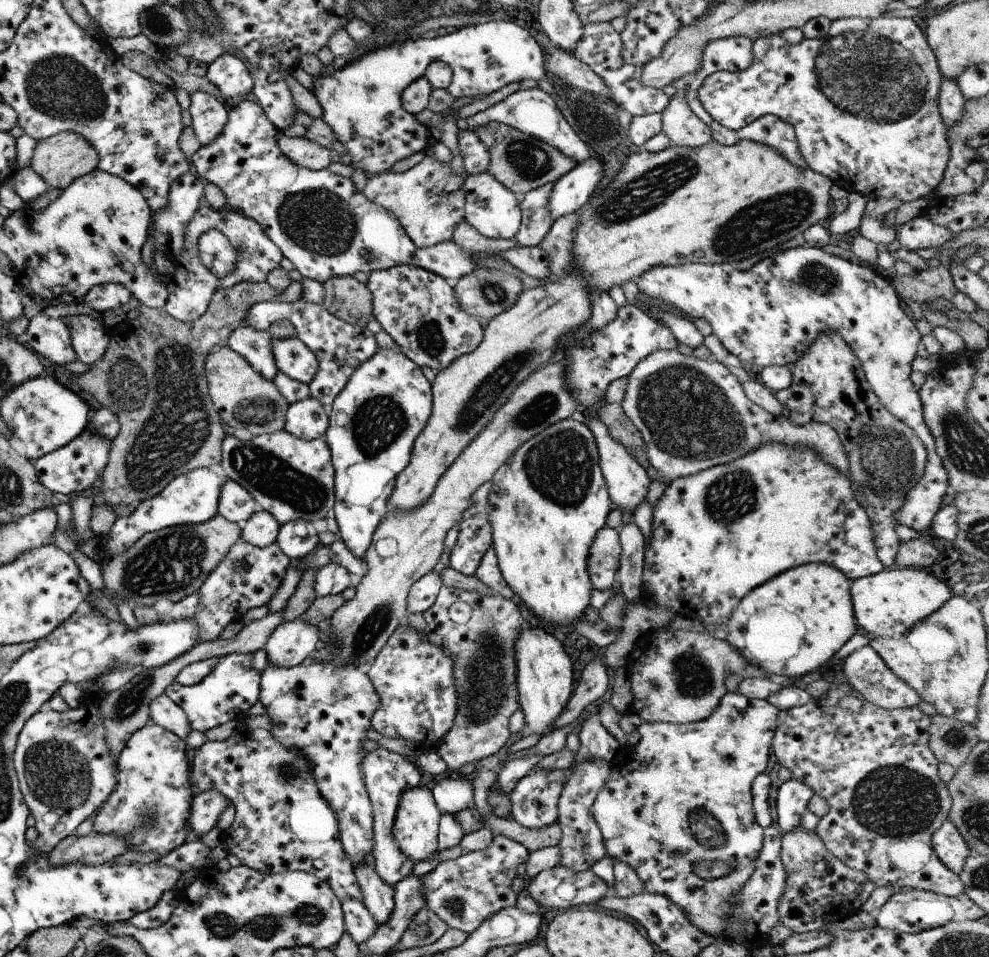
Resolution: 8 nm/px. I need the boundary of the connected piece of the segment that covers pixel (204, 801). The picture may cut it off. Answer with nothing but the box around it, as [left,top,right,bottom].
[188,790,230,839]

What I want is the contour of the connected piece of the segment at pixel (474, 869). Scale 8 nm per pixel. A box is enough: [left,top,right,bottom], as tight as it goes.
[422,836,529,932]

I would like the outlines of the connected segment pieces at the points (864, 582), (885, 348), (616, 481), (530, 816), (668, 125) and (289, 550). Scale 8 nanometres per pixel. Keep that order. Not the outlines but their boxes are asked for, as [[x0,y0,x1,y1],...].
[[850,567,953,638],[636,247,951,535],[582,416,652,512],[510,768,566,828],[661,92,713,148],[275,520,320,560]]

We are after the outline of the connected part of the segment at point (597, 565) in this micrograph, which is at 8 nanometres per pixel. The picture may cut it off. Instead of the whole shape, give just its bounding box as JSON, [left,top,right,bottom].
[588,525,621,592]

